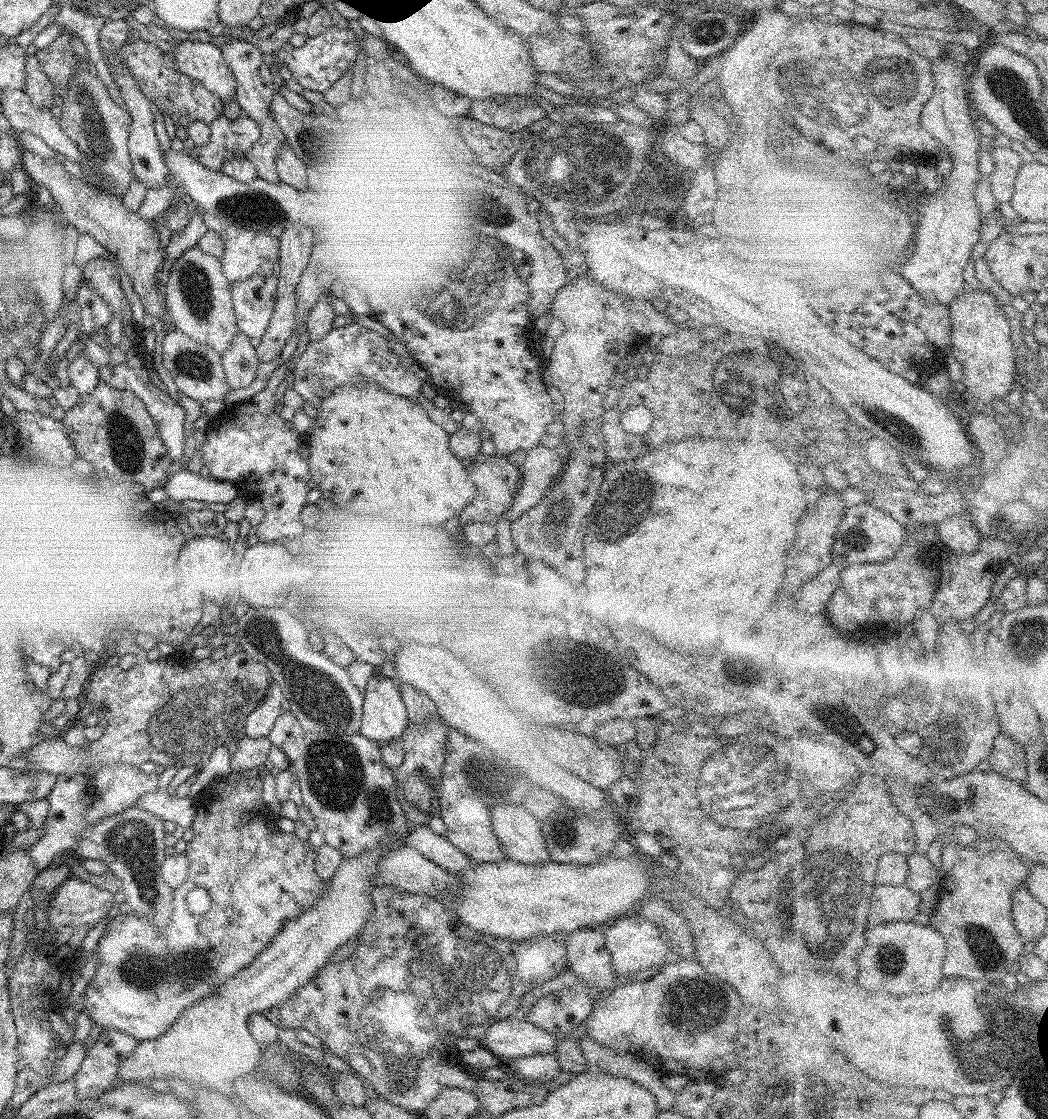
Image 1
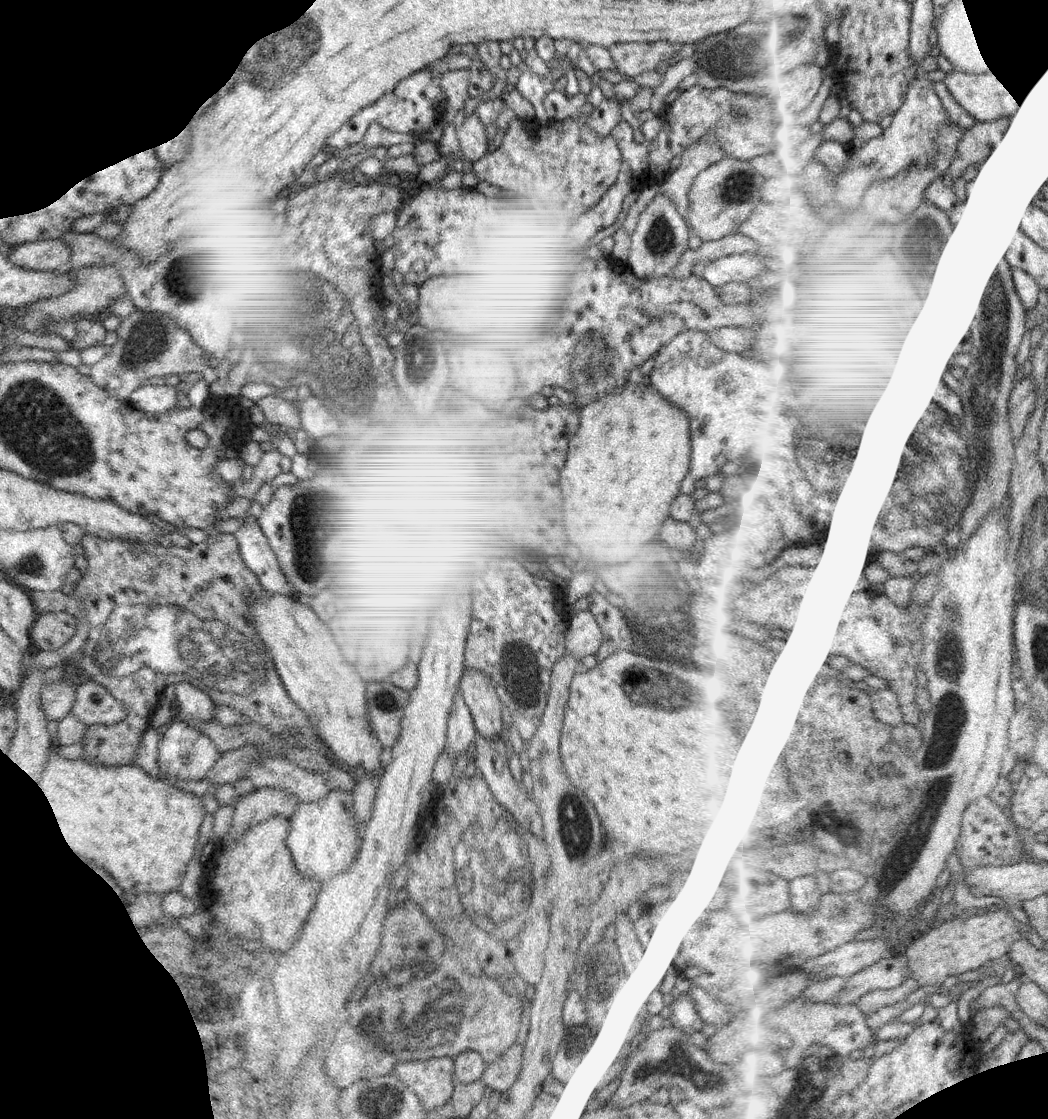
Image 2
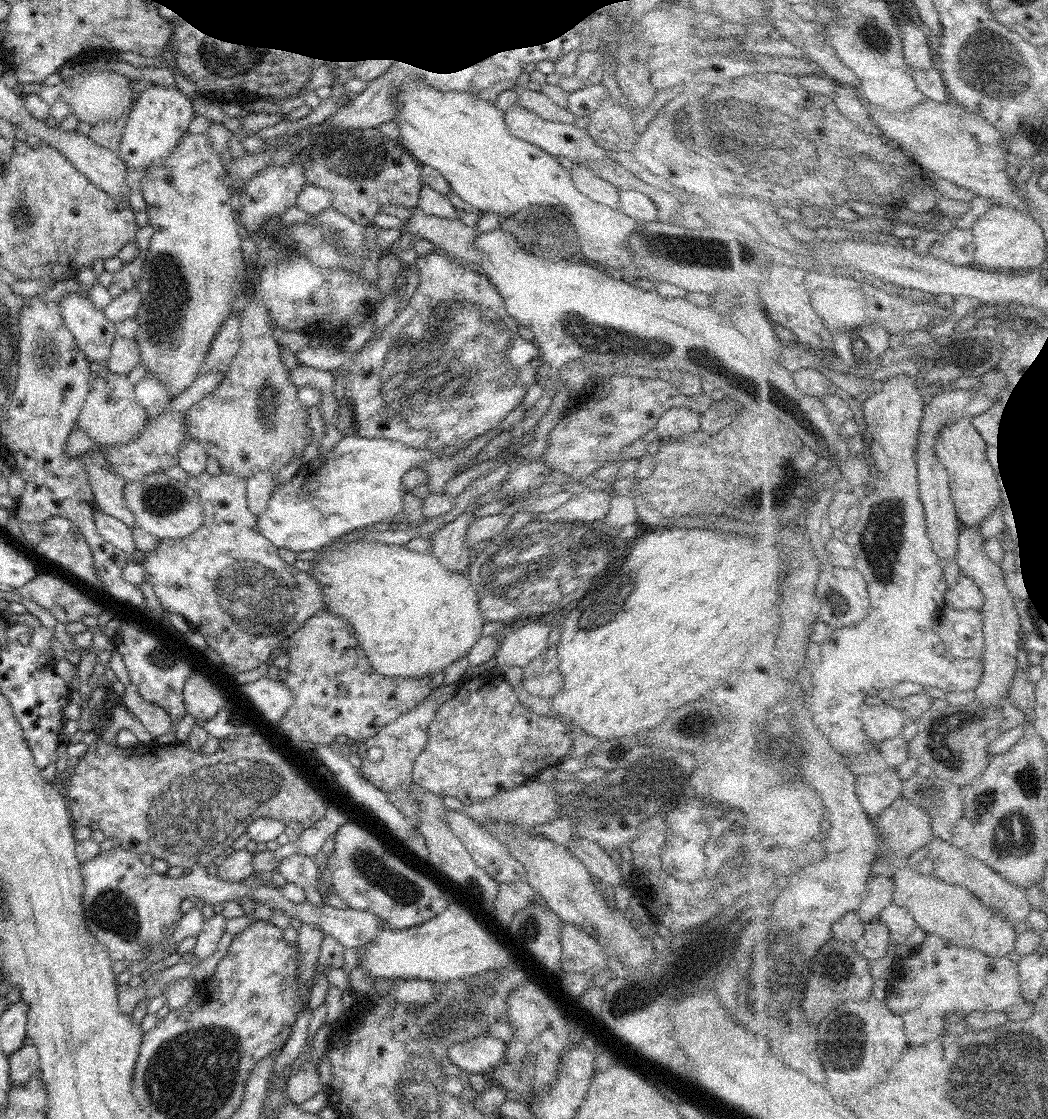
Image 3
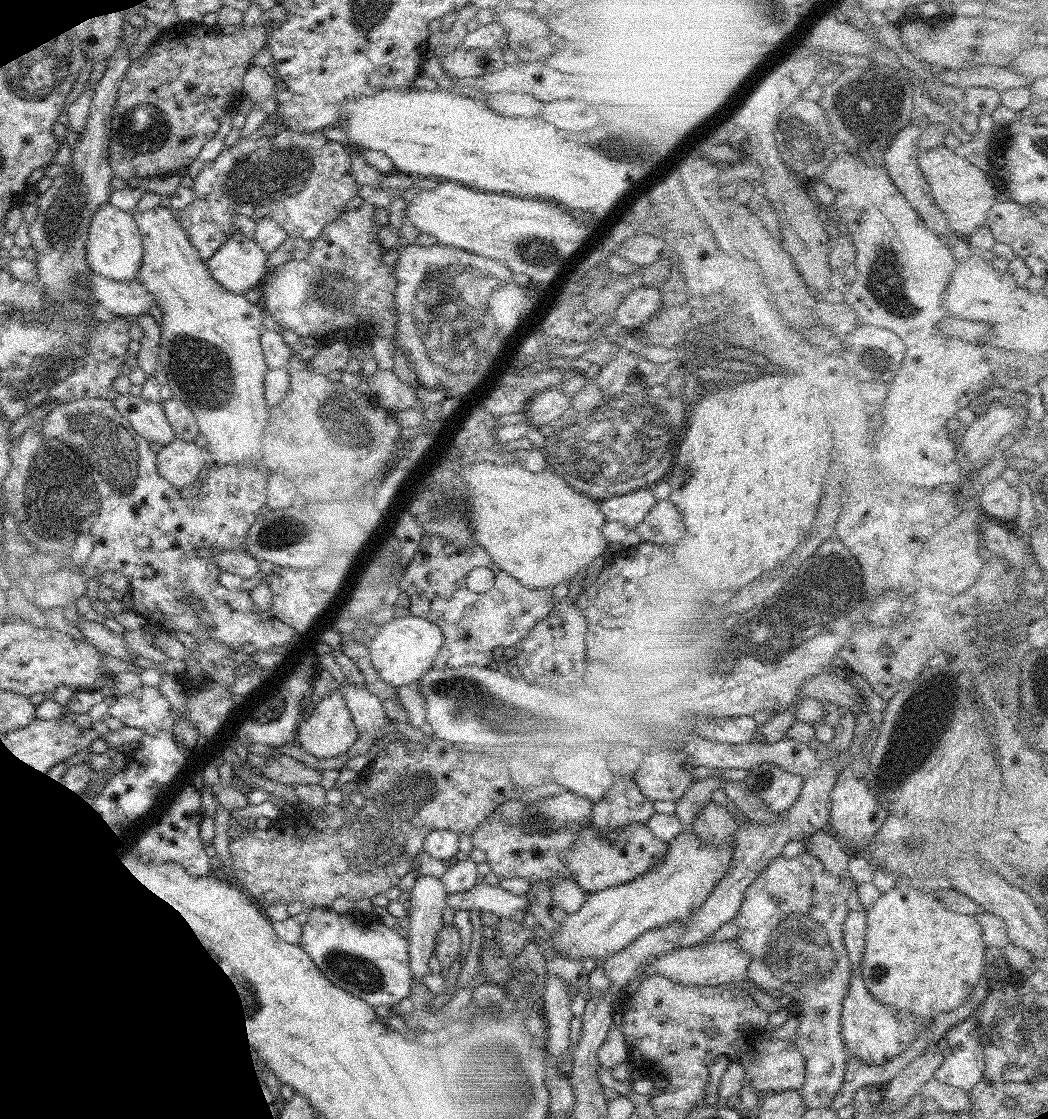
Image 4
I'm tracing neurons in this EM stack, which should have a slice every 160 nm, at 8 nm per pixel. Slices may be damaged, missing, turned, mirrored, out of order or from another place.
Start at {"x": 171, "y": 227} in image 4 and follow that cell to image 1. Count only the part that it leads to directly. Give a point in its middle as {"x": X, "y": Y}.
{"x": 207, "y": 64}

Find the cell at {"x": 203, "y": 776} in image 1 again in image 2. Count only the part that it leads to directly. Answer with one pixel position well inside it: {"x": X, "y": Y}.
{"x": 148, "y": 346}

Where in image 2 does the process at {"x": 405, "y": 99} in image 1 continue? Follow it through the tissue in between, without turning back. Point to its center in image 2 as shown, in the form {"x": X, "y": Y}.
{"x": 1022, "y": 405}

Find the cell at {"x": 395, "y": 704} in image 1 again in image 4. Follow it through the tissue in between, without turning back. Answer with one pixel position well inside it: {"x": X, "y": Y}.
{"x": 584, "y": 771}

